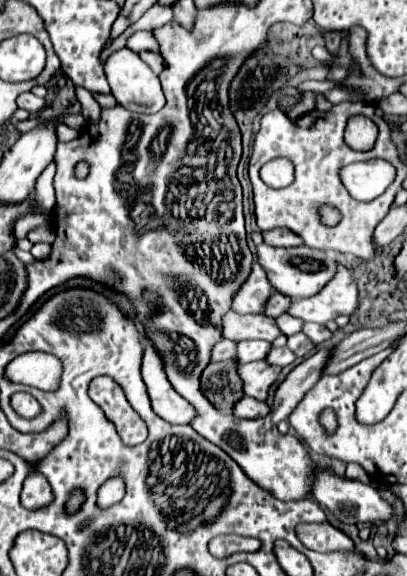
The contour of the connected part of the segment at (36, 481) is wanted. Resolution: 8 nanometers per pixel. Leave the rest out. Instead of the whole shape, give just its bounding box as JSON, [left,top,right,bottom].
[22,475,54,509]

